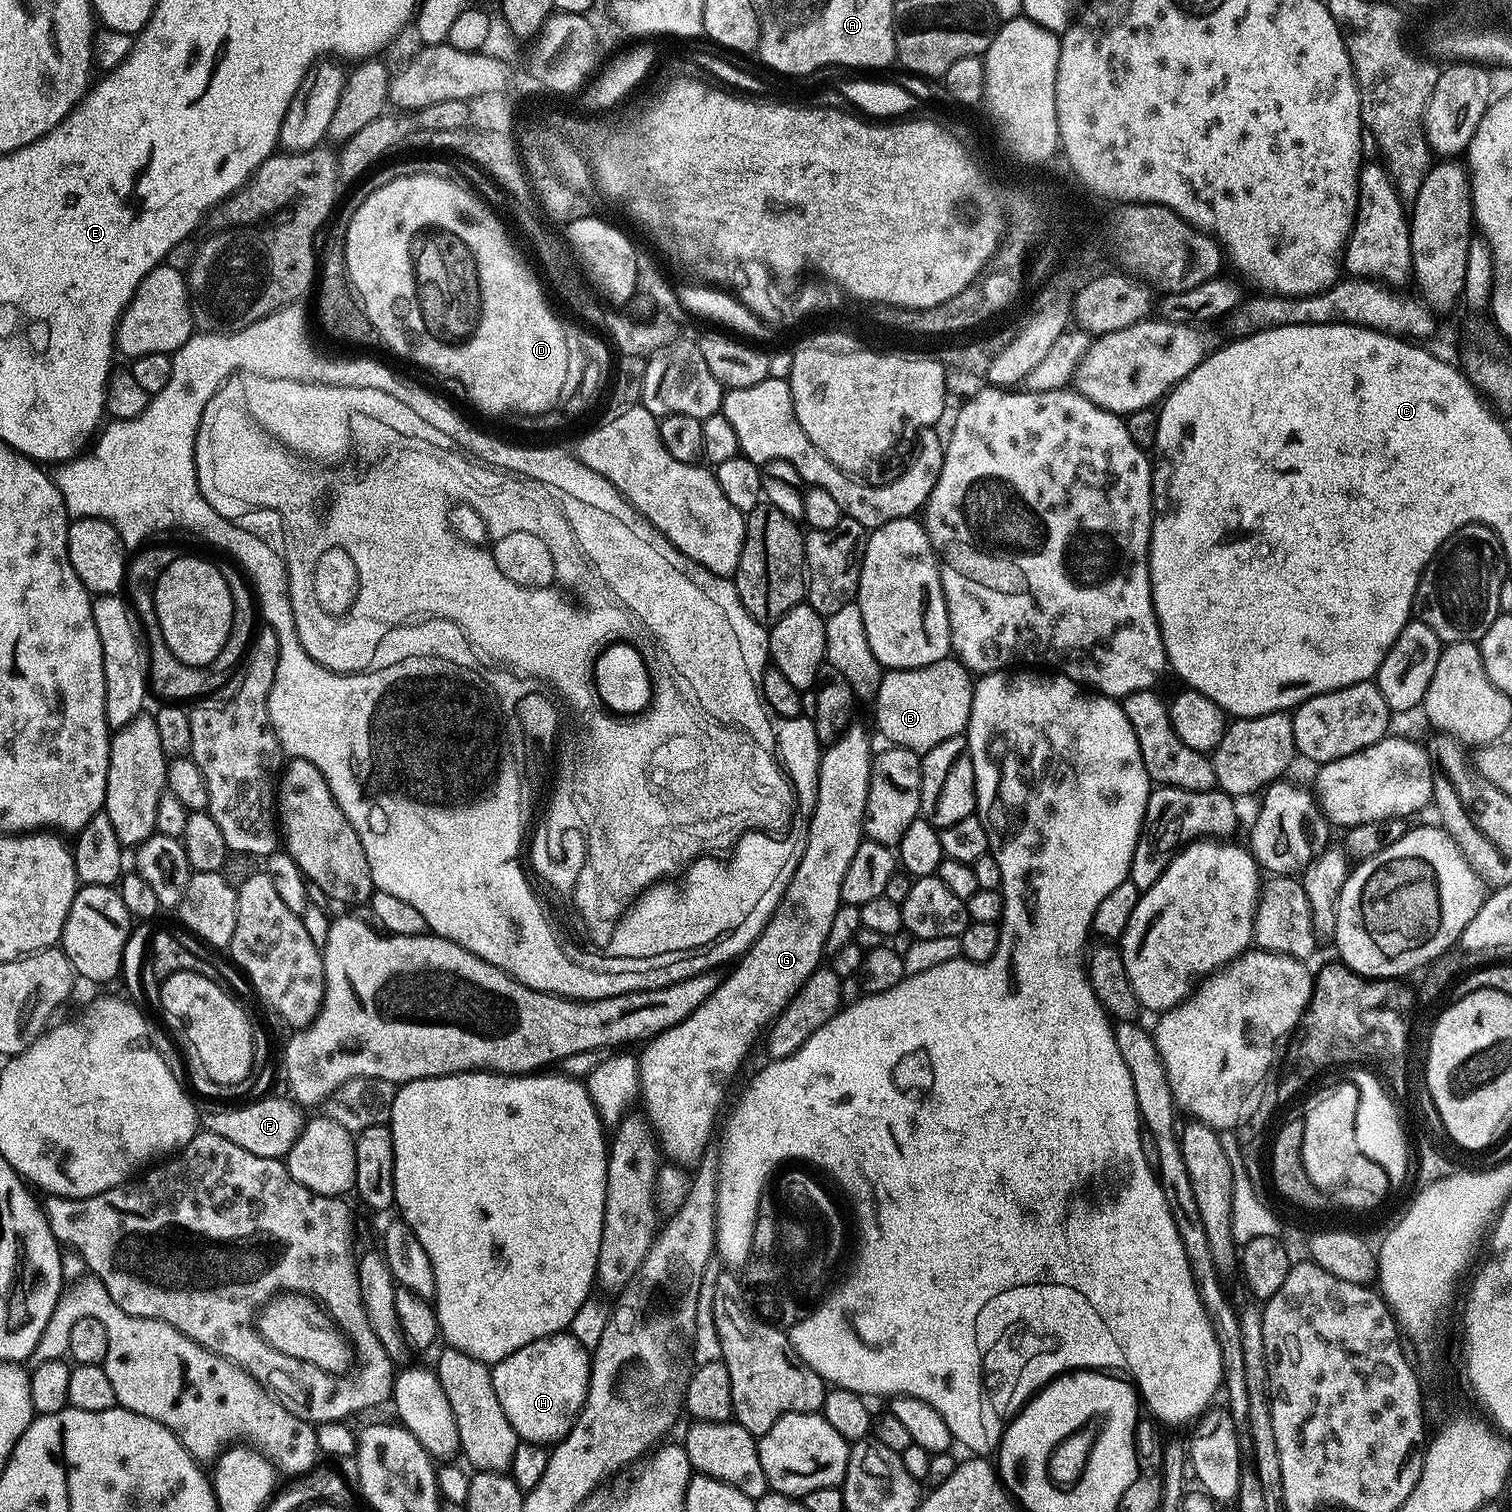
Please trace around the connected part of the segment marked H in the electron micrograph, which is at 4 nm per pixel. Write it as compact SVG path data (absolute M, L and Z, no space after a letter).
M570 1334L547 1336L530 1346L522 1346L510 1358L491 1365L494 1394L502 1402L502 1414L510 1418L521 1440L545 1446L564 1439L580 1414L588 1393L590 1354Z

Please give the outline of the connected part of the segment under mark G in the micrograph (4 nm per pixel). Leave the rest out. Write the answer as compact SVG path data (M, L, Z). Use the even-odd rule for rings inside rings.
M849 723L843 732L831 741L821 751L820 754L820 773L818 774L818 786L816 787L816 805L812 809L811 816L807 817L806 824L808 824L808 837L803 837L802 847L798 852L798 859L795 861L794 867L791 869L788 876L788 885L784 888L782 898L778 902L778 906L774 910L772 917L766 922L766 926L762 930L762 934L754 941L748 948L748 951L735 961L732 973L728 977L721 979L717 988L708 998L693 1013L689 1014L680 1024L674 1025L670 1029L666 1029L659 1035L651 1037L643 1045L644 1053L639 1053L639 1091L644 1096L643 1107L646 1109L646 1115L654 1125L654 1130L658 1135L658 1142L662 1147L662 1152L665 1157L673 1164L681 1166L695 1166L700 1163L700 1159L704 1153L709 1151L710 1144L708 1139L712 1136L712 1127L716 1124L716 1111L720 1108L720 1103L724 1100L724 1087L728 1084L728 1079L735 1074L743 1060L744 1055L752 1046L756 1035L759 1034L760 1028L765 1029L769 1022L780 1015L780 1011L792 999L794 994L806 982L806 978L810 978L810 974L815 972L817 968L821 967L822 958L825 959L826 953L824 947L826 946L826 934L830 934L830 926L834 923L834 914L838 914L841 906L840 895L842 894L842 878L846 878L846 866L850 866L850 858L854 858L854 854L858 851L858 846L865 839L864 835L864 811L866 810L866 798L868 797L868 783L870 782L870 770L872 769L872 757L874 755L874 747L872 748L872 740L868 737L868 732L860 724Z

